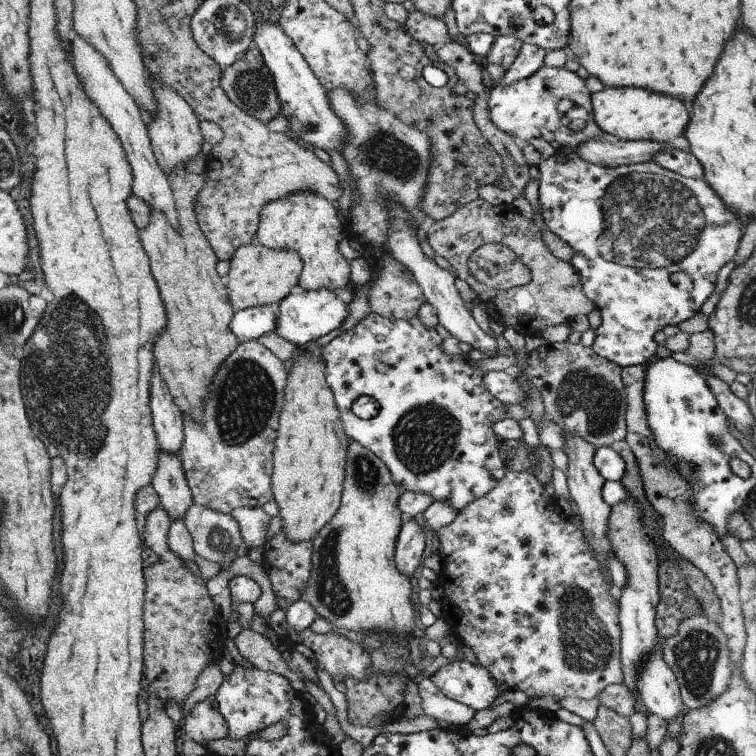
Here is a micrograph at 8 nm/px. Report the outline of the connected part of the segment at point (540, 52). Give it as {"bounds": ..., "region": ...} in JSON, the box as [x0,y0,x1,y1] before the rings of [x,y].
{"bounds":[486,43,546,87],"region":[[[524,43],[520,54],[512,64],[510,68],[504,72],[504,76],[496,82],[490,82],[486,80],[487,85],[490,87],[497,86],[510,86],[510,84],[516,84],[516,82],[524,81],[532,74],[543,67],[544,58],[546,57],[546,50],[532,43]]]}

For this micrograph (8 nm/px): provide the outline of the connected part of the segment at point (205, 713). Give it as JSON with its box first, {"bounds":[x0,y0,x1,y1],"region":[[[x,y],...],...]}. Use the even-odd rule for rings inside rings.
{"bounds":[183,698,229,748],"region":[[[214,698],[201,701],[183,718],[186,738],[200,747],[205,748],[208,741],[229,738],[227,723],[219,714]]]}

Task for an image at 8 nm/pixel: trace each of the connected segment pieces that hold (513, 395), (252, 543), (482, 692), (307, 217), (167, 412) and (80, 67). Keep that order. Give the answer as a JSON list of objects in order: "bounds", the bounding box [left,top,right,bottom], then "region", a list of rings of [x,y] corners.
[{"bounds":[482,370,524,405],"region":[[[500,370],[500,372],[486,372],[482,380],[486,390],[502,404],[520,405],[524,394],[522,394],[522,386],[514,380],[514,377],[512,371]]]},{"bounds":[231,508,271,549],"region":[[[262,508],[258,509],[235,509],[231,516],[238,522],[243,541],[249,549],[263,548],[268,542],[268,528],[271,516]]]},{"bounds":[430,655,498,712],"region":[[[461,655],[459,657],[462,660],[454,659],[454,662],[447,661],[442,668],[435,674],[432,674],[430,677],[432,683],[435,683],[435,686],[447,698],[462,702],[476,712],[490,708],[498,696],[498,686],[496,686],[498,682],[492,678],[490,672],[484,666],[472,664],[472,662],[464,660]]]},{"bounds":[255,191,351,290],"region":[[[298,191],[293,194],[288,194],[288,196],[268,202],[260,212],[259,215],[259,226],[257,233],[255,234],[255,240],[260,243],[260,245],[266,246],[270,249],[287,249],[290,251],[295,251],[300,254],[301,260],[303,261],[303,270],[299,277],[299,286],[303,290],[319,290],[320,288],[328,288],[329,290],[343,289],[344,287],[351,286],[351,264],[346,261],[346,258],[340,253],[339,245],[340,242],[346,237],[345,231],[343,228],[344,220],[339,216],[339,210],[337,204],[328,201],[325,197],[322,197],[320,194],[311,192],[311,191]]]},{"bounds":[149,369,184,456],"region":[[[156,369],[152,370],[149,406],[151,409],[153,428],[156,434],[156,441],[158,443],[159,450],[162,450],[162,452],[168,452],[168,454],[176,454],[176,456],[179,456],[178,452],[180,452],[182,443],[184,443],[184,416],[175,406],[164,380],[160,377],[160,374]]]},{"bounds":[72,38,179,229],"region":[[[74,38],[72,42],[72,54],[74,54],[74,68],[78,78],[84,84],[86,94],[94,100],[94,104],[100,108],[104,118],[112,124],[114,132],[122,140],[122,146],[126,150],[128,162],[132,164],[132,194],[142,198],[152,209],[162,212],[174,229],[179,228],[179,217],[175,208],[173,191],[171,190],[166,174],[160,169],[151,141],[147,132],[147,125],[143,120],[143,112],[139,110],[132,96],[122,87],[118,78],[112,73],[106,60],[84,38]]]}]

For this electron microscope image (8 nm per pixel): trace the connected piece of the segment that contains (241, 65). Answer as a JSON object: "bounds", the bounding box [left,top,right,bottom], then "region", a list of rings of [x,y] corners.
{"bounds":[220,46,281,124],"region":[[[252,46],[240,61],[222,70],[223,74],[220,80],[222,90],[235,106],[238,106],[240,110],[244,110],[244,113],[266,124],[281,114],[281,105],[273,75],[266,67],[261,53],[255,46]]]}

